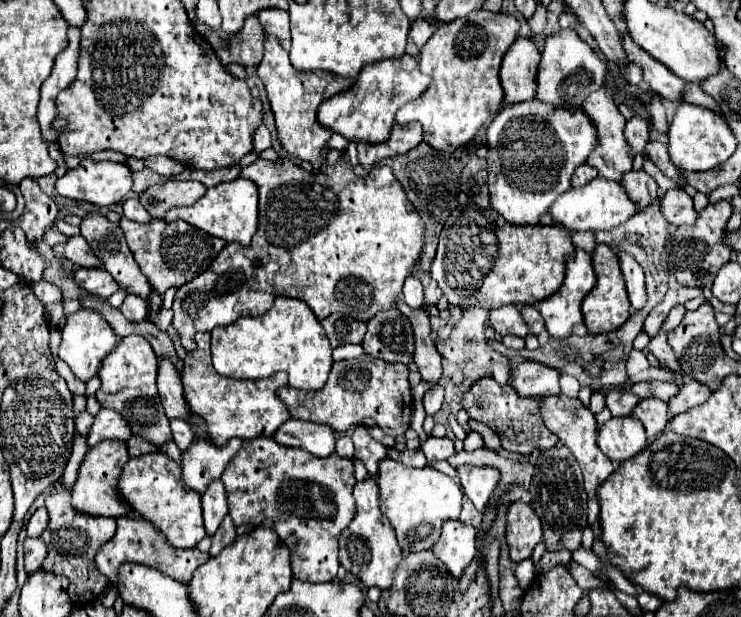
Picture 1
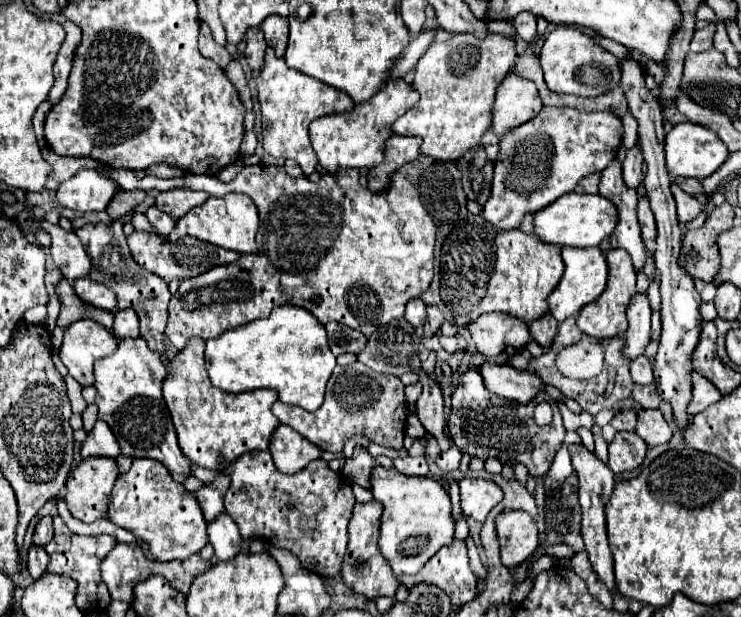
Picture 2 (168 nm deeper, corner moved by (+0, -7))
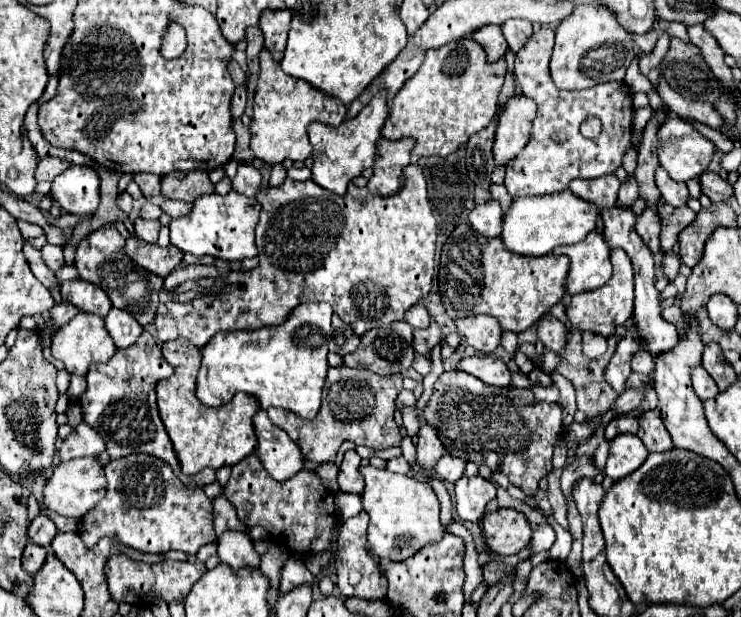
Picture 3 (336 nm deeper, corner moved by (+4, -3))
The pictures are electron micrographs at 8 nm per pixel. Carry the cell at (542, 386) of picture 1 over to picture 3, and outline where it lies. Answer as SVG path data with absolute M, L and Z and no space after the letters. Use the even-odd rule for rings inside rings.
M489 355L465 357L459 361L459 369L463 369L465 373L473 373L483 383L493 385L493 387L511 385L511 371L509 371L507 363L499 357L489 357Z

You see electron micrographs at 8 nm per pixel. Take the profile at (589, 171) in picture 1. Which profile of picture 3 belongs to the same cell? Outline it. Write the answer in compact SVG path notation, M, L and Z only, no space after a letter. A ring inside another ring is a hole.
M605 175L605 177L595 177L593 181L573 179L569 189L577 197L595 203L601 209L601 207L613 207L617 203L619 185L621 185L621 181L615 175Z

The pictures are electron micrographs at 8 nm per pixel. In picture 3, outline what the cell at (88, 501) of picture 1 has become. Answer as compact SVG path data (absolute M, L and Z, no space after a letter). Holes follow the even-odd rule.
M83 457L83 459L73 459L69 463L61 463L59 467L53 469L51 479L45 485L45 505L47 509L71 517L71 519L81 519L101 497L105 497L107 481L103 473L103 465L97 461L97 457Z

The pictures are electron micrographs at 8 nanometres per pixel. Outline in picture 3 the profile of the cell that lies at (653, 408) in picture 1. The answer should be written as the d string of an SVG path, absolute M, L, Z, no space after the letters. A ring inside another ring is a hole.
M649 409L643 411L639 415L639 431L637 431L639 439L645 443L645 447L649 449L649 453L655 451L667 451L673 449L673 441L661 421L661 413L659 409Z

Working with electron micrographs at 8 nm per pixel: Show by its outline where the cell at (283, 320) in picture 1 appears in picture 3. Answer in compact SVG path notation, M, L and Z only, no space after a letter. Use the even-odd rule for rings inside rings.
M305 303L297 305L293 313L289 313L283 325L273 329L255 329L245 333L217 333L209 345L203 349L203 365L197 377L197 397L203 405L219 407L235 395L235 391L245 391L259 399L261 409L267 407L283 407L287 411L297 413L303 419L315 419L321 393L327 377L327 339L331 333L331 305L329 303Z

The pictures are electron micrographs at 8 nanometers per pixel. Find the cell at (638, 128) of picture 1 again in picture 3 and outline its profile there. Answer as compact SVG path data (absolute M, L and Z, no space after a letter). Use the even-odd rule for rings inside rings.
M629 175L619 189L619 201L623 207L631 207L633 201L639 197L639 189L637 189L637 179L635 175Z

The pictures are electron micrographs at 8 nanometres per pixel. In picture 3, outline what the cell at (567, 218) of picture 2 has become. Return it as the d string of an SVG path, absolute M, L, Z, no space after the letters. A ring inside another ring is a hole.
M569 189L545 197L517 197L513 199L509 211L503 215L503 233L501 239L505 247L519 255L547 255L559 245L579 243L591 233L597 225L599 209L589 205L589 201L579 201Z

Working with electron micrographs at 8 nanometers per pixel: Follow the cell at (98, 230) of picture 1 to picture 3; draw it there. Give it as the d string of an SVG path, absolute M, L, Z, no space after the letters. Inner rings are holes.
M107 223L101 229L89 233L89 237L85 237L77 245L75 265L79 269L81 279L105 289L113 307L125 309L139 321L141 327L147 327L155 321L155 313L157 313L157 305L159 305L159 291L163 289L163 279L155 273L135 267L135 263L131 265L123 247L125 247L123 235L115 229L113 223ZM115 257L123 257L123 259L115 259Z

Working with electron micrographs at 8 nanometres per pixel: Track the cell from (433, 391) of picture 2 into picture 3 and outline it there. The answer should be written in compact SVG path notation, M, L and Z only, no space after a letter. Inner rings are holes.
M423 423L419 429L417 461L427 473L433 473L433 467L441 455L445 455L445 447L441 445L441 439L437 437L437 429L433 429L433 425Z

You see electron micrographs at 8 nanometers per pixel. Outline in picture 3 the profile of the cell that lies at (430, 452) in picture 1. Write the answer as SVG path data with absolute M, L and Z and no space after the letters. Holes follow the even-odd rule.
M445 455L445 457L441 457L441 461L437 461L435 475L455 483L463 475L463 471L465 471L465 461L461 461L461 459L453 457L453 455Z

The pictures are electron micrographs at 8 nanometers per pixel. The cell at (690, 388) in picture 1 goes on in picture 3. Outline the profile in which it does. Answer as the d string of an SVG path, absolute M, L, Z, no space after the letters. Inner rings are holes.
M701 365L693 371L691 381L693 381L693 389L695 389L695 393L697 393L697 397L701 401L707 401L707 399L711 399L711 397L715 397L719 393L715 381L711 379L711 375Z

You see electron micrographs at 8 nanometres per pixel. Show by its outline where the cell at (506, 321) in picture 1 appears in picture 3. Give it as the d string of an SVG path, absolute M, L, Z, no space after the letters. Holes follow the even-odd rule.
M471 315L463 319L455 319L455 327L465 341L481 353L493 353L501 343L503 329L489 315Z

